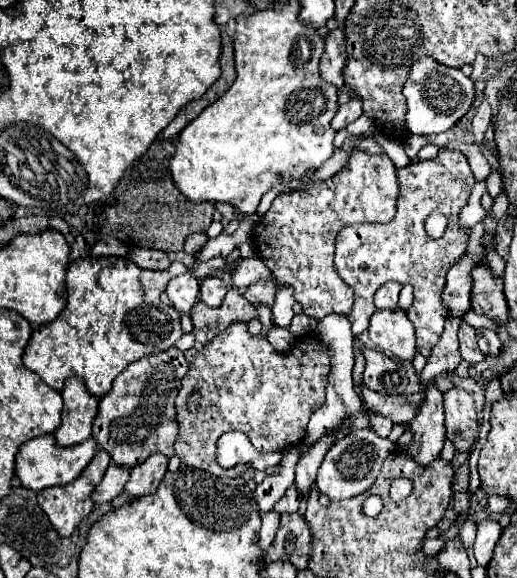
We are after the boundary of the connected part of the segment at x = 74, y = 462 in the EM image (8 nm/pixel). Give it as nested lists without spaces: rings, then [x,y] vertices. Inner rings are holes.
[[[48,433],[42,437],[30,439],[20,447],[16,455],[16,477],[20,479],[22,487],[32,489],[32,491],[40,491],[40,489],[54,487],[54,485],[66,485],[84,471],[84,467],[90,463],[94,453],[96,453],[94,439],[88,439],[74,447],[58,447],[54,443],[54,435]]]

